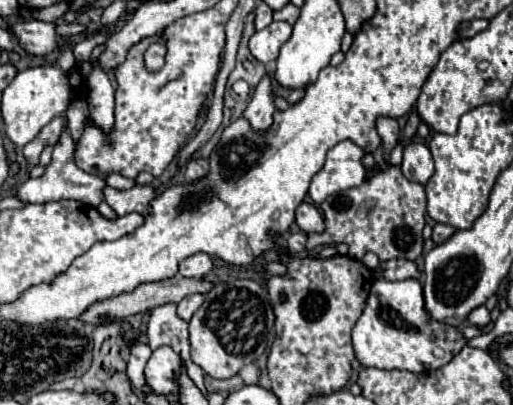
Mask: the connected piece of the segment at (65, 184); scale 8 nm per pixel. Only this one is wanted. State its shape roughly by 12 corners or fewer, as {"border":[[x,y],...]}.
{"border":[[64,128],[52,160],[16,190],[22,202],[70,198],[98,208],[104,178],[74,164]]}

